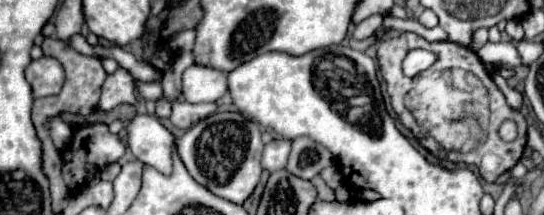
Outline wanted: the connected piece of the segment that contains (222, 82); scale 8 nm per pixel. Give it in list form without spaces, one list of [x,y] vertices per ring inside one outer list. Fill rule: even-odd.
[[[192,64],[182,74],[182,96],[190,104],[216,102],[228,90],[226,74],[222,70],[208,70],[208,66]]]

